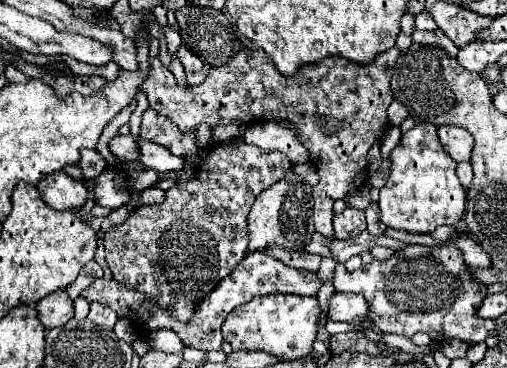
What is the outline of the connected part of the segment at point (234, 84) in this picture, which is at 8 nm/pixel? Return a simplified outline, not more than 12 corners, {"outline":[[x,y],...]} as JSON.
{"outline":[[244,47],[204,83],[149,59],[150,107],[182,131],[288,119],[320,175],[314,227],[366,181],[388,129],[392,47],[292,77]]}

